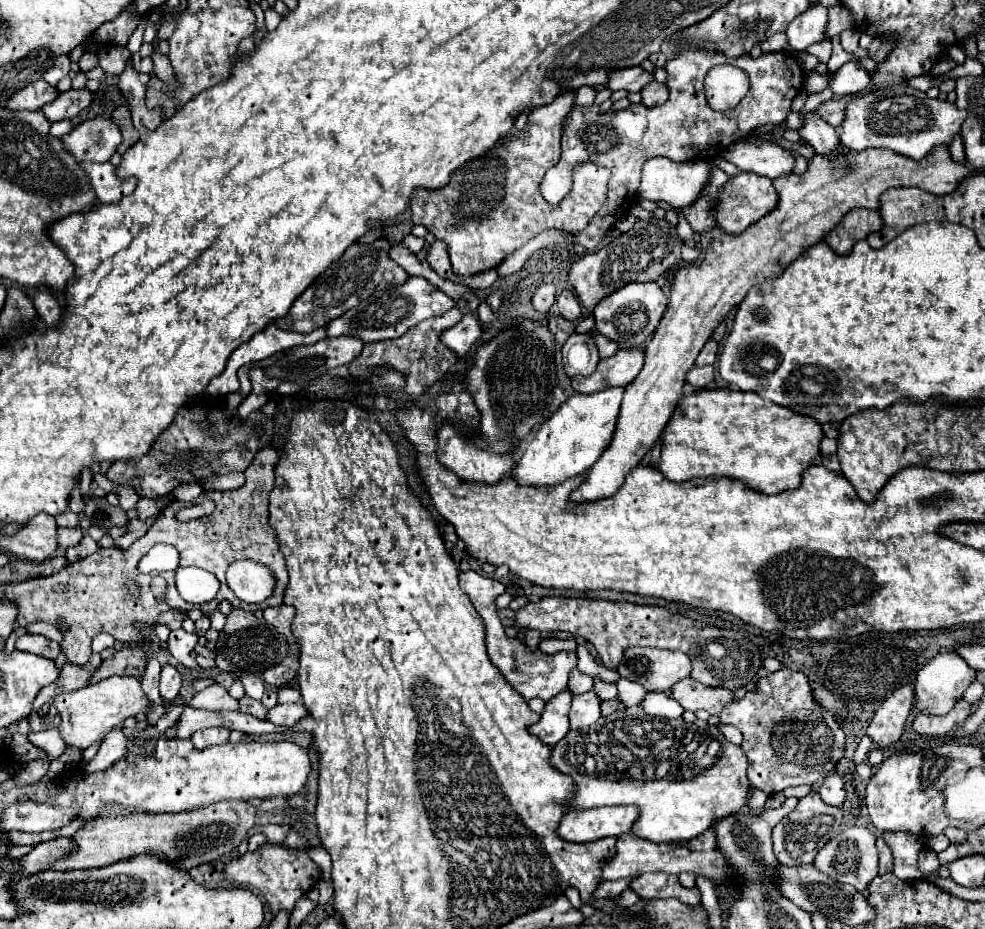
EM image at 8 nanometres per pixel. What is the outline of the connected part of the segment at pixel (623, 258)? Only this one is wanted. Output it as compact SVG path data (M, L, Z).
M656 216L650 220L638 218L628 232L620 234L608 246L578 258L570 268L568 280L580 304L592 314L594 306L598 306L598 302L610 296L614 290L630 282L658 282L664 278L682 260L682 248L684 240L676 234L676 224L670 224L666 218L658 220Z

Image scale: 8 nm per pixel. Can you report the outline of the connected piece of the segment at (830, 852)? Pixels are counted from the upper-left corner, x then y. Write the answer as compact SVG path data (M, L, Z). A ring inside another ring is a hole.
M852 826L842 830L838 836L834 836L814 858L814 866L818 866L818 870L822 870L824 874L830 874L830 878L834 878L836 882L842 884L852 884L856 886L856 890L864 890L872 878L878 874L878 852L876 852L876 836L874 832L860 828L860 826Z

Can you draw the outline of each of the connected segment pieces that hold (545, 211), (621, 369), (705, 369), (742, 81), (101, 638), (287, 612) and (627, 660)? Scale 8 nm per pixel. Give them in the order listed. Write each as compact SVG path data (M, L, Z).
M560 94L552 104L532 108L528 114L528 122L524 130L512 130L508 136L500 138L492 150L486 154L468 160L458 170L452 172L448 186L440 190L418 190L412 198L412 222L422 224L432 232L436 238L444 240L448 246L448 256L452 262L452 270L460 276L472 276L490 268L498 268L512 252L516 252L522 244L532 240L544 230L558 228L566 232L580 232L586 228L586 222L600 210L606 200L606 186L610 178L610 170L596 166L596 164L582 164L574 172L574 188L568 198L560 202L560 206L550 206L540 196L540 182L542 176L550 166L554 166L560 158L560 134L562 122L566 120L570 108L574 104L572 94Z
M620 348L612 358L600 360L596 372L592 376L574 376L572 378L572 388L578 394L596 394L600 390L616 388L616 386L626 386L630 384L644 360L644 350L642 348Z
M702 366L702 368L692 368L688 374L686 374L686 382L692 384L694 388L704 388L708 384L714 382L714 368L712 366Z
M730 64L714 66L704 80L708 106L712 110L730 110L744 98L748 86L748 78L740 68Z
M98 634L94 640L92 640L92 650L94 652L102 652L102 650L111 648L114 646L115 640L108 634Z
M276 606L276 608L266 608L264 610L264 620L268 624L272 624L278 632L282 632L288 642L290 642L290 650L294 652L294 656L298 656L298 644L290 632L290 624L292 624L292 618L294 618L294 608L290 606Z
M628 648L618 674L642 684L648 692L668 692L672 684L690 676L692 662L684 652L658 648Z

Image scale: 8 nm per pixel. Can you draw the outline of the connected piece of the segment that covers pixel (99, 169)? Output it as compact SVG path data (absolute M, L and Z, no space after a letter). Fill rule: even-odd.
M82 162L82 170L86 172L92 190L96 192L98 200L102 204L114 204L122 196L130 194L134 190L134 178L120 180L114 174L114 166L110 162L106 164L94 164L94 162Z

